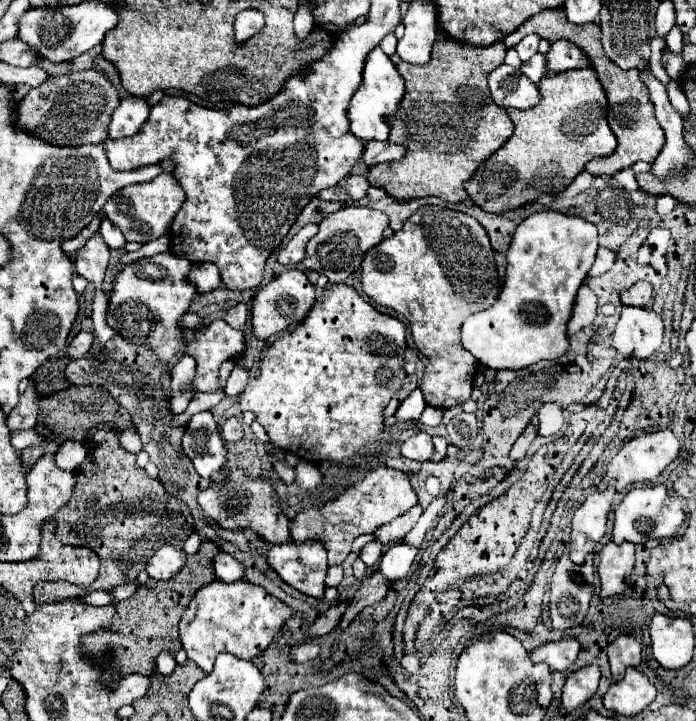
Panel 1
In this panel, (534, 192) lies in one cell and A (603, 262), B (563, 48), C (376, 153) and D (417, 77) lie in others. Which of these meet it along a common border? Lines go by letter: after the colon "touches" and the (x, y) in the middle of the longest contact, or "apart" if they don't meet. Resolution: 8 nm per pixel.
A: apart
B: touches (570, 69)
C: apart
D: touches (491, 154)

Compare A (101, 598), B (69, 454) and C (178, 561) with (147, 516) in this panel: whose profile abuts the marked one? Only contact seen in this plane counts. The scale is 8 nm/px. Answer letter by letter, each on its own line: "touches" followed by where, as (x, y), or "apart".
A: touches (96, 590)
B: touches (81, 462)
C: touches (159, 549)

